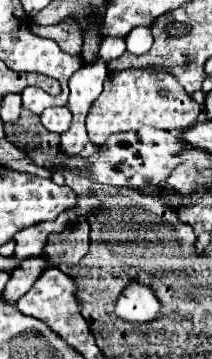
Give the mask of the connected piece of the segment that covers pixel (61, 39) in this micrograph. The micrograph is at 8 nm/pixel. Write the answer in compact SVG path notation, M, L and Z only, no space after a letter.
M73 18L63 20L61 24L55 26L39 26L39 24L31 24L31 32L35 32L41 38L51 38L59 44L59 48L67 54L81 54L81 28Z

